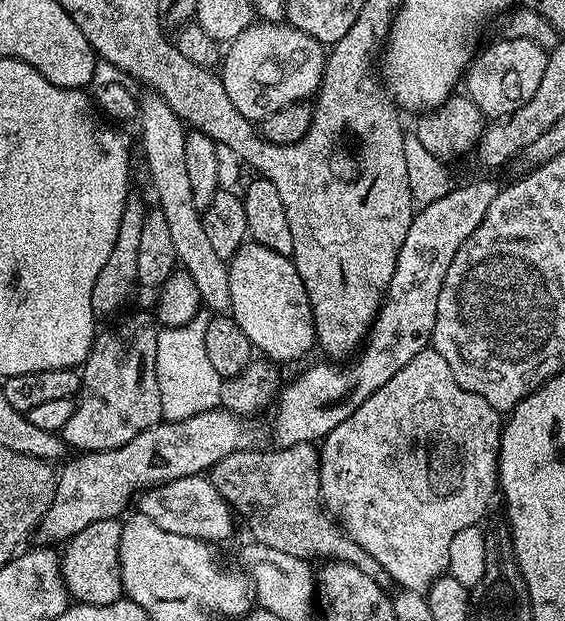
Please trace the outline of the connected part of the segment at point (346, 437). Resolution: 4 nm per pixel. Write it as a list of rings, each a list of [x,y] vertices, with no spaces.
[[[432,347],[424,349],[419,351],[419,355],[415,355],[415,359],[411,359],[411,363],[407,363],[407,367],[403,367],[403,371],[391,375],[391,379],[387,379],[383,387],[379,387],[350,417],[343,419],[343,423],[339,423],[335,431],[331,431],[320,442],[318,467],[321,484],[320,500],[326,510],[334,509],[341,516],[339,521],[348,538],[375,561],[381,573],[385,572],[397,584],[397,587],[421,593],[428,590],[429,584],[435,578],[442,576],[448,570],[447,551],[451,551],[451,539],[455,539],[455,535],[459,535],[463,527],[481,525],[484,522],[485,512],[493,501],[493,496],[495,498],[498,496],[497,456],[501,450],[502,428],[502,414],[498,413],[495,407],[491,407],[487,399],[463,388],[459,379],[451,375],[451,367],[447,367],[447,359],[443,359],[443,355],[439,355],[436,349]]]

